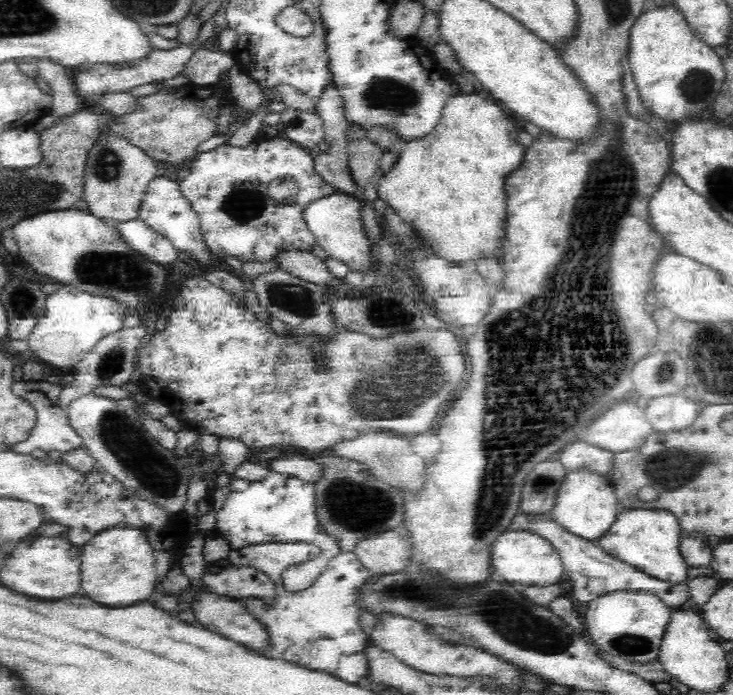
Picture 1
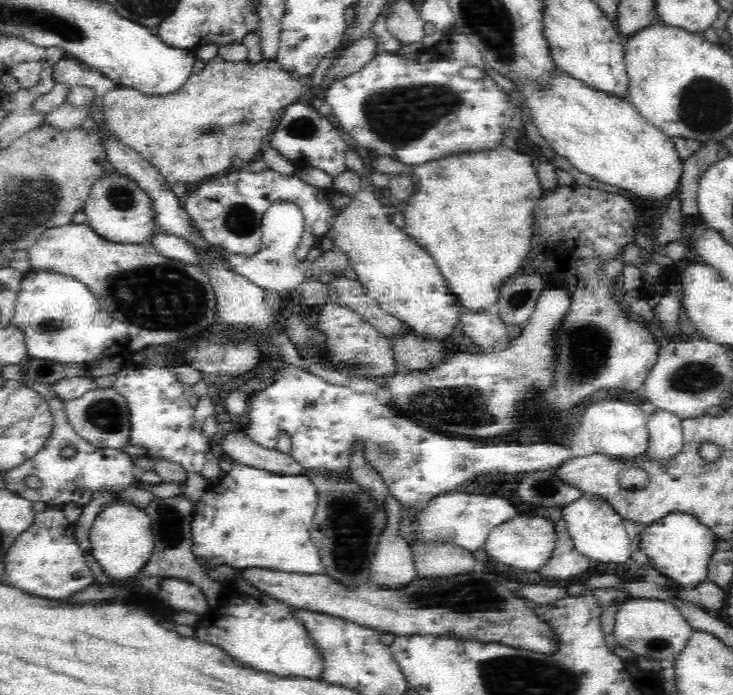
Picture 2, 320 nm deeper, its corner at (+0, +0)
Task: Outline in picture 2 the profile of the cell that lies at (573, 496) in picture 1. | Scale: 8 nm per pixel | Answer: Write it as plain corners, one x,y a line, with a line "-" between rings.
590,492
582,493
574,502
562,507
561,520
578,553
606,563
624,563
630,559
632,542
624,526
624,519
618,515
608,499

